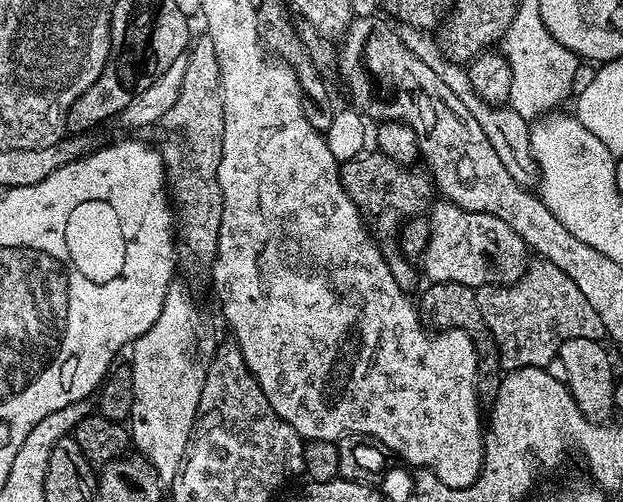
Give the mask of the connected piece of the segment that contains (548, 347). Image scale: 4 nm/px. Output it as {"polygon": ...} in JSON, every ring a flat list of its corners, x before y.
{"polygon":[[546,260,532,261,518,282,480,286,475,290,475,295,477,308,481,308,481,316,491,334,491,342,499,349,499,362,504,371,530,366,550,367,550,362,556,361,565,340,584,338,598,342,607,333,605,324,601,324,601,316,597,316,589,300,585,300,585,292,581,292,581,288,577,288,577,284,573,284,573,280,561,268,557,268,557,264]]}

